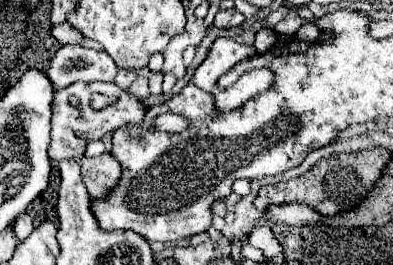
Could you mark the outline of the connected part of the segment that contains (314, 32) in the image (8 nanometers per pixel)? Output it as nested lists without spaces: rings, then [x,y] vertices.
[[[309,22],[309,24],[303,24],[303,26],[297,30],[295,36],[297,36],[299,40],[305,40],[305,42],[307,42],[307,40],[309,40],[309,42],[317,42],[317,40],[319,40],[319,34],[321,34],[319,28],[317,28],[313,22]]]

